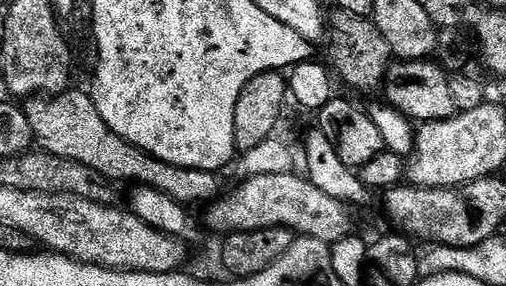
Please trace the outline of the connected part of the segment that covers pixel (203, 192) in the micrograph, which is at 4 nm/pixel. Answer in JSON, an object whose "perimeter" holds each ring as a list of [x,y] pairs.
{"perimeter":[[[68,91],[58,93],[55,97],[32,97],[26,102],[25,112],[29,119],[29,127],[35,136],[34,144],[42,152],[61,155],[61,159],[73,159],[73,163],[85,163],[85,167],[93,167],[93,171],[97,171],[112,183],[131,181],[130,183],[134,183],[136,186],[155,188],[159,192],[167,193],[170,199],[176,200],[177,203],[186,207],[206,206],[224,192],[223,181],[219,178],[222,176],[218,172],[170,165],[157,160],[151,153],[144,153],[143,150],[137,148],[136,145],[131,145],[125,139],[121,139],[121,135],[117,135],[109,127],[109,123],[105,123],[105,119],[101,119],[95,106],[95,98],[91,96],[90,92]]]}

